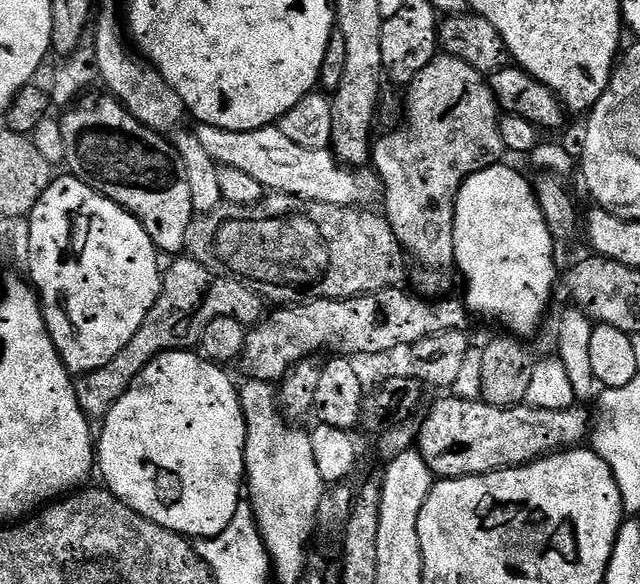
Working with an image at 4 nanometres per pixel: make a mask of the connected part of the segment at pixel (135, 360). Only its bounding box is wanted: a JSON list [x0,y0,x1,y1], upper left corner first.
[75,256,266,420]

